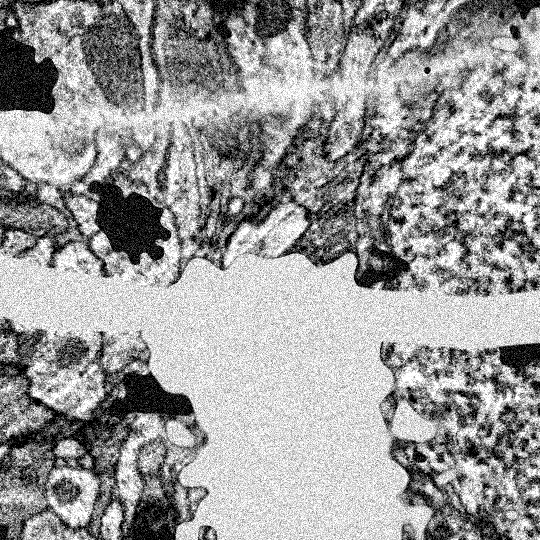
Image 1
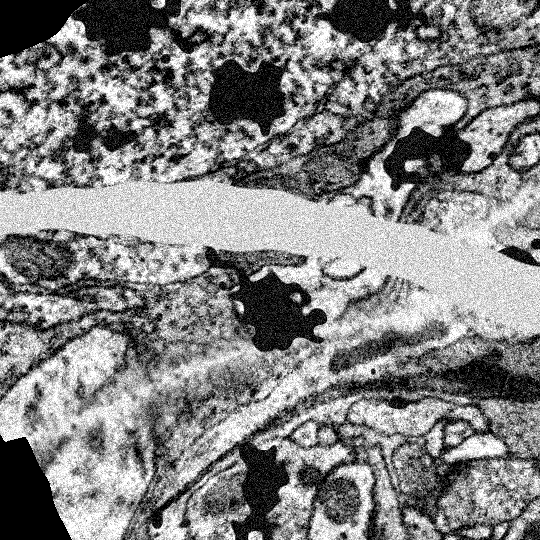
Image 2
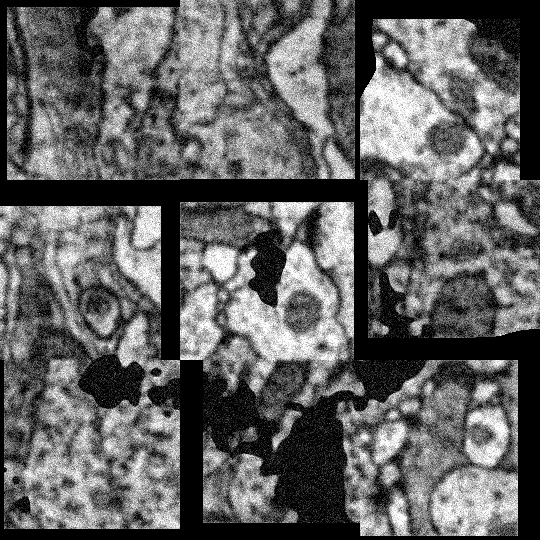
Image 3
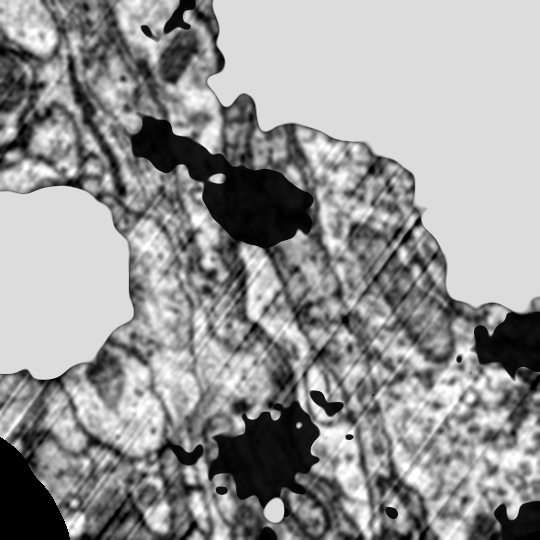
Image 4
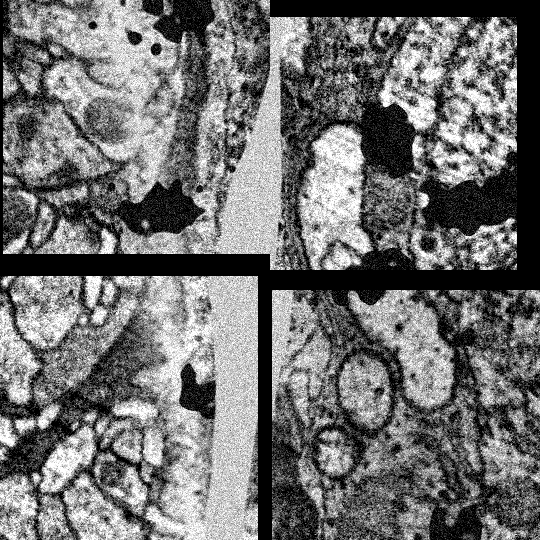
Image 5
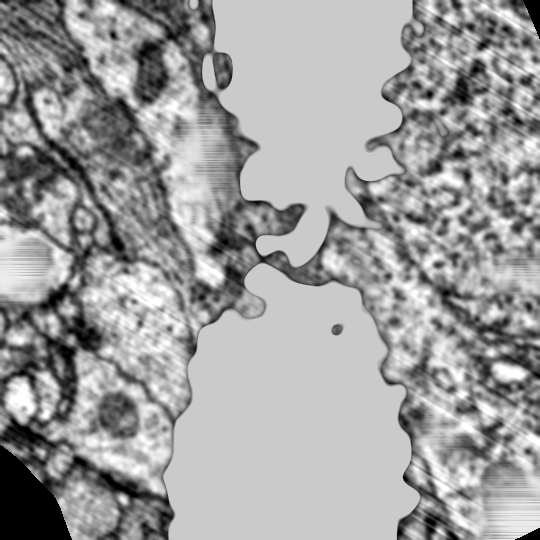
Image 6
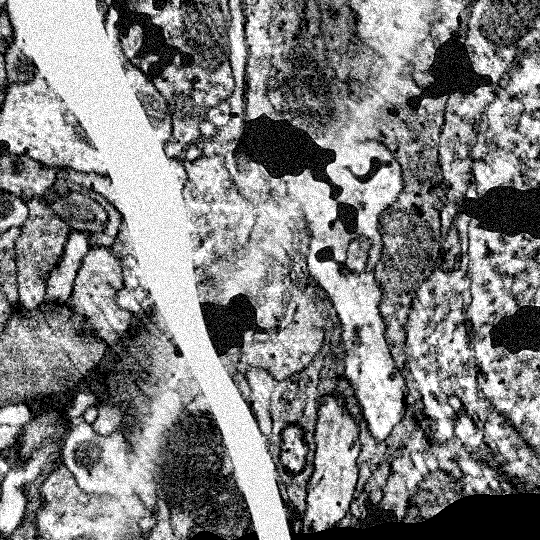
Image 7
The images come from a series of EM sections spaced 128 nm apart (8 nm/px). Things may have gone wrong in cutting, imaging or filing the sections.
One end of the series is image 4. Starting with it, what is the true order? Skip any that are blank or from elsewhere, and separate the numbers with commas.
4, 6, 3, 1, 7, 2, 5

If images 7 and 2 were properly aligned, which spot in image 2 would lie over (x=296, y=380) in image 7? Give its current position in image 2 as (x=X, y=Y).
(x=482, y=191)

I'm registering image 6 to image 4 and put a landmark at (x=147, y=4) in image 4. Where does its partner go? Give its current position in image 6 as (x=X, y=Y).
(x=105, y=47)

